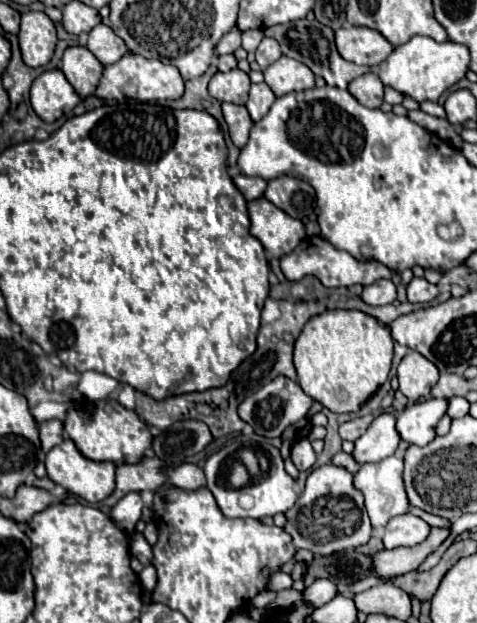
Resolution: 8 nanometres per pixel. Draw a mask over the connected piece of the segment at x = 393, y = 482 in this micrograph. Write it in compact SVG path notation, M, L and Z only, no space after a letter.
M390 455L378 463L364 463L354 475L354 485L366 497L366 509L374 527L408 511L402 485L402 459Z

